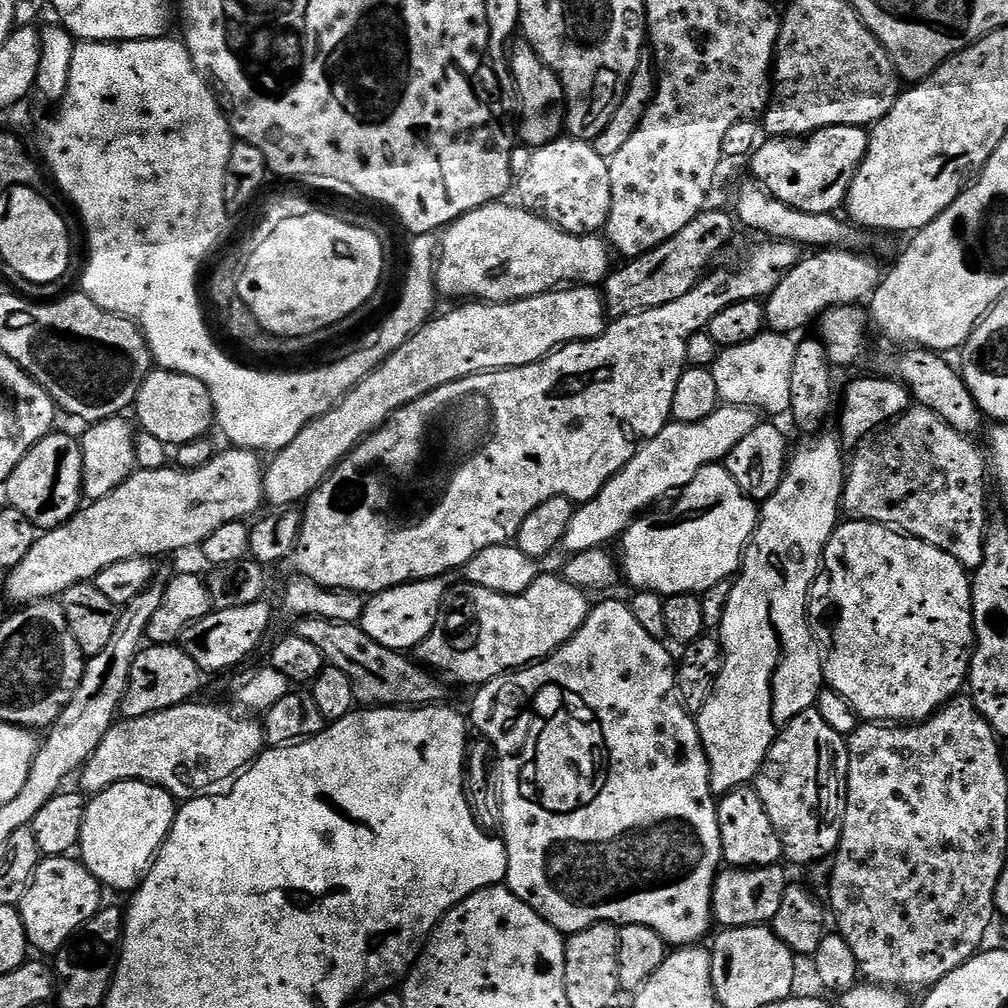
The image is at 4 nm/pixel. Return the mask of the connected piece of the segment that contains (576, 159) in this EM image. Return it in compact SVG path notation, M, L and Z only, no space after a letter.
M561 138L535 149L530 158L530 166L526 166L526 174L515 181L514 192L520 195L519 203L525 210L550 221L555 228L572 232L576 236L599 233L608 223L612 205L608 161L602 159L598 150L594 150L587 140Z

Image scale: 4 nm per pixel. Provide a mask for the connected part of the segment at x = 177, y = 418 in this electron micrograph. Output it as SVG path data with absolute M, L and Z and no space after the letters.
M157 367L148 373L148 377L142 382L142 386L136 395L134 413L136 412L135 423L146 434L154 434L154 438L161 440L163 444L169 446L179 446L186 442L205 439L209 435L208 431L213 431L216 411L210 398L210 390L198 378L190 378L181 372L168 372L166 369Z

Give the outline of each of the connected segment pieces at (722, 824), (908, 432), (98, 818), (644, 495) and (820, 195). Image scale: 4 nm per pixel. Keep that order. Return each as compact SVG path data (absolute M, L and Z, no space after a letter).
M755 787L735 788L719 797L716 813L718 814L718 834L722 838L722 860L725 865L734 868L769 868L771 864L780 864L784 860L784 847L758 798Z
M919 406L909 407L908 411L897 416L891 421L890 426L885 426L879 432L867 436L863 442L855 445L853 454L850 456L850 463L846 468L846 479L844 481L844 499L842 501L842 512L848 520L869 520L875 524L884 524L888 528L895 528L896 531L904 533L906 536L913 536L919 540L925 540L928 544L933 544L936 548L941 548L946 554L953 556L962 567L966 570L975 570L982 562L982 554L984 553L984 533L986 531L986 523L988 513L986 514L986 506L984 504L984 496L980 492L972 492L972 480L976 480L980 476L980 472L976 468L980 468L984 464L984 460L980 457L980 452L971 444L969 437L963 432L950 427L938 414L934 414L928 408Z
M141 780L118 782L87 801L78 856L105 889L131 893L143 880L176 817L177 801L157 784Z
M731 406L717 407L715 412L702 418L702 422L669 422L657 436L640 445L634 458L602 486L595 500L588 500L573 511L570 526L566 526L562 537L563 551L575 554L611 545L611 540L612 543L619 541L632 521L647 513L655 500L671 492L679 493L707 464L727 461L730 450L734 450L757 423L758 416L753 409Z
M830 126L818 128L804 138L768 138L752 153L751 179L759 184L778 202L784 202L794 210L802 210L806 214L832 214L845 207L848 191L856 177L856 171L868 153L868 138L870 132L864 126Z

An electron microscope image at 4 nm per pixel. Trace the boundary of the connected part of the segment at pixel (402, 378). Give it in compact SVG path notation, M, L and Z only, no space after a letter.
M564 286L559 290L543 292L542 294L531 296L525 300L512 300L508 304L489 304L487 302L464 302L461 304L464 304L461 308L456 308L453 312L446 313L445 316L437 315L435 318L429 320L427 324L422 325L405 344L398 346L398 350L394 350L394 354L390 354L386 358L386 362L382 362L382 366L377 372L371 372L366 379L362 382L358 382L358 386L354 386L354 390L350 390L348 395L345 396L335 408L331 408L330 411L326 414L322 414L318 419L310 421L309 424L300 431L298 438L294 438L294 442L290 442L290 446L286 446L280 452L275 453L275 455L269 459L272 461L267 461L264 469L264 499L269 505L271 503L273 504L273 509L288 510L296 506L296 503L299 505L301 502L307 501L308 497L319 488L320 483L336 469L336 465L341 464L341 462L356 449L360 441L365 440L371 432L379 430L379 428L387 422L388 417L393 416L402 406L406 406L410 402L414 402L418 398L430 394L430 390L438 390L438 386L446 386L450 382L461 380L467 376L476 376L480 372L499 372L502 368L517 368L518 366L533 364L534 362L543 360L549 352L554 352L563 345L596 339L596 337L603 334L606 327L603 295L592 286Z

